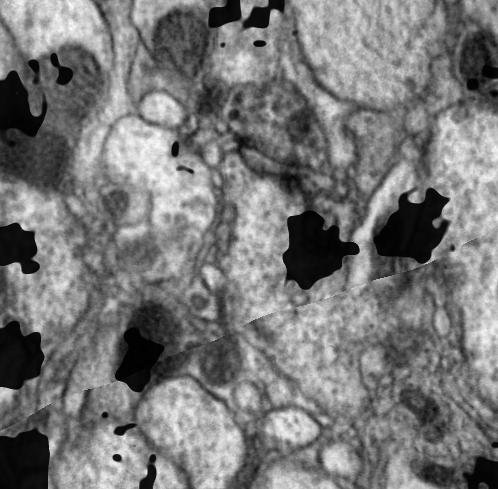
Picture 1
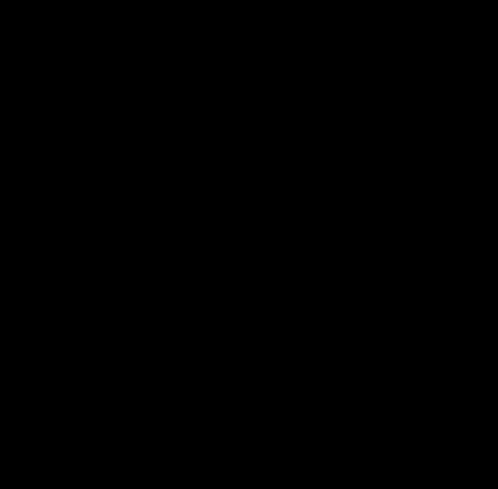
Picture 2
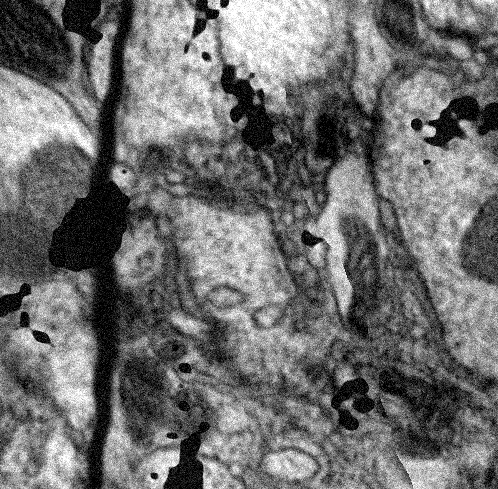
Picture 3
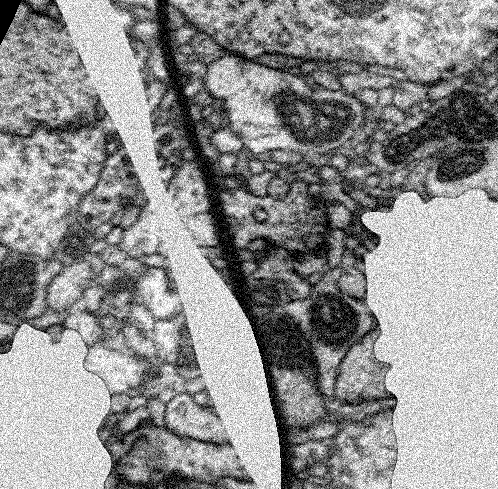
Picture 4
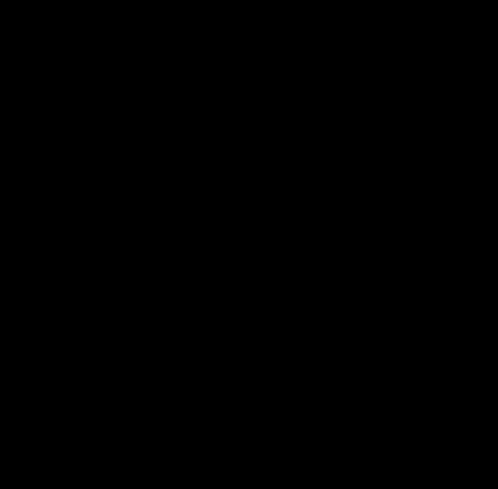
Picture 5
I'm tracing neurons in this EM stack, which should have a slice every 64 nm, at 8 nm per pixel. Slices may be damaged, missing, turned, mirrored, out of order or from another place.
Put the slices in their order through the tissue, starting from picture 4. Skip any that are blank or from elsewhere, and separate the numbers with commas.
4, 3, 1

